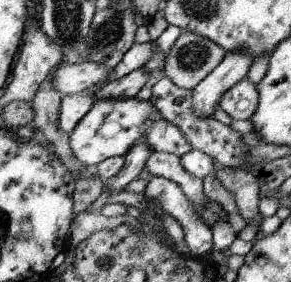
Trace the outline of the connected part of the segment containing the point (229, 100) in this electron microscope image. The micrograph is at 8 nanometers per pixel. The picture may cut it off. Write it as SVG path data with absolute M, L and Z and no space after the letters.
M246 76L242 77L222 94L219 100L220 108L232 120L249 119L257 103L257 90L254 86Z

